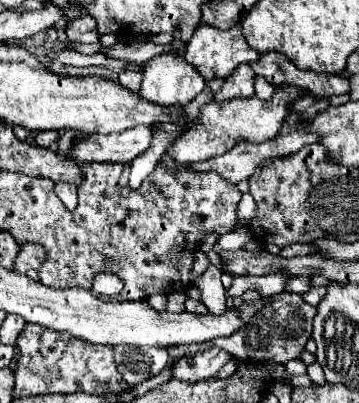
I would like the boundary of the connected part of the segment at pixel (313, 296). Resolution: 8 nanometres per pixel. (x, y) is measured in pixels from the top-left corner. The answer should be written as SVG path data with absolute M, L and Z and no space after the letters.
M327 286L312 287L310 291L302 295L305 302L312 306L317 306L327 293Z

